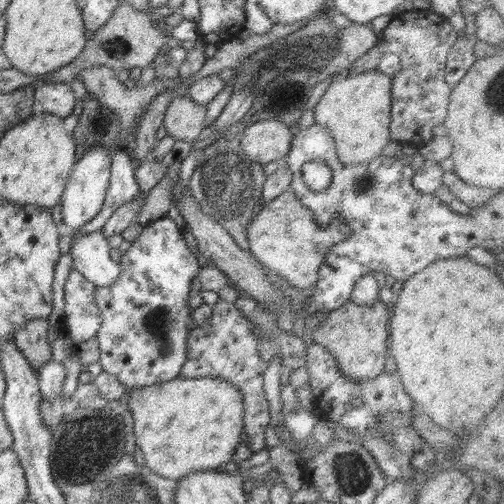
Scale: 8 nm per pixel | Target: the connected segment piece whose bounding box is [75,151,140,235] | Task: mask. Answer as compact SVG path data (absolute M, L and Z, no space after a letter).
M118 151L111 155L111 162L109 187L105 194L102 210L96 218L92 218L92 222L84 224L80 230L75 232L79 235L102 230L117 208L134 200L140 192L135 177L135 161L131 161L130 156L123 151Z

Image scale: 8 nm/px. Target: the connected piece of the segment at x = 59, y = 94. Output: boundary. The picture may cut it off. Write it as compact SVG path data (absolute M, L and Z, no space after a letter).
M64 83L35 85L34 104L35 114L52 114L63 120L74 110L76 98L72 88Z

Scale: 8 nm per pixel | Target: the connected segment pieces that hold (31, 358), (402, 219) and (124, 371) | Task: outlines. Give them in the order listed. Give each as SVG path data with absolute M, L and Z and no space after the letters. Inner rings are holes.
M34 319L18 327L14 333L15 345L35 371L40 370L52 358L47 337L48 320Z
M318 124L302 128L290 142L288 155L281 161L293 174L290 190L295 197L299 198L308 210L316 210L316 206L324 208L336 221L344 222L350 231L345 241L331 246L318 269L317 283L314 290L309 291L309 301L314 311L328 312L351 304L350 298L354 283L360 275L373 274L375 270L379 270L384 276L393 276L396 281L407 281L413 274L424 270L431 262L464 256L474 246L481 246L494 252L494 234L490 236L490 232L480 228L472 218L452 211L449 205L444 204L436 195L425 195L414 188L412 184L412 177L416 171L414 163L402 156L388 158L381 155L375 161L368 162L367 165L344 165L336 158L336 148L330 135L328 130L324 130ZM308 162L324 162L326 166L329 166L333 175L328 188L314 192L304 186L301 168Z
M162 217L148 222L140 235L120 260L121 273L110 286L97 287L94 296L101 312L101 323L96 333L100 349L102 370L116 376L127 388L142 388L160 382L168 382L179 376L184 362L187 362L187 336L192 328L191 312L188 305L191 280L201 269L196 255L186 245L178 224Z

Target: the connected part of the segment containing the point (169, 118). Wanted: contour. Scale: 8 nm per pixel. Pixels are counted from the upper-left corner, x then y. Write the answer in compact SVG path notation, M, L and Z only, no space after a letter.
M176 94L166 112L163 125L169 136L193 144L207 127L206 112L205 106L196 104L190 95Z

